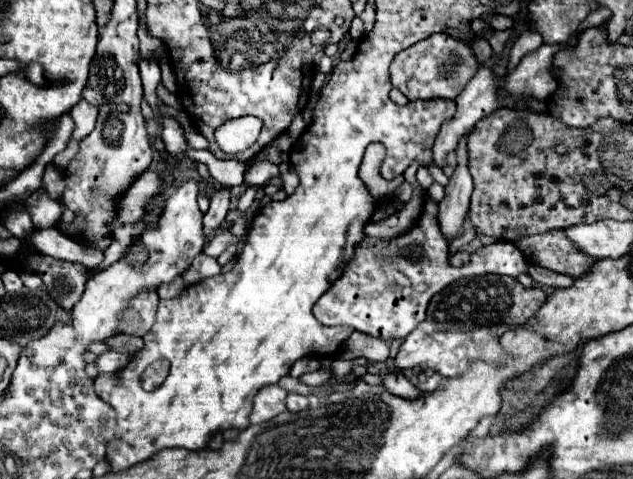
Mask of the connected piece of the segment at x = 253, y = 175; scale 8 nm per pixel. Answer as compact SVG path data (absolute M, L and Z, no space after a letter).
M256 161L244 179L248 185L266 185L276 175L278 175L278 165L270 161Z

